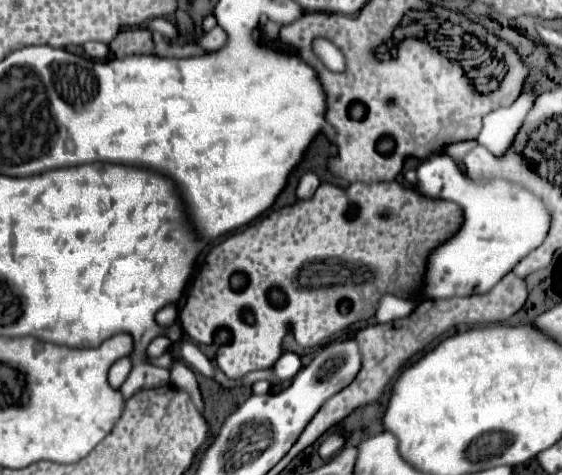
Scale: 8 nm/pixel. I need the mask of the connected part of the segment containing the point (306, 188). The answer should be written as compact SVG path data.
M307 172L301 180L299 180L299 186L297 186L297 198L299 200L305 200L305 198L311 198L319 186L319 178L313 174L313 172Z

